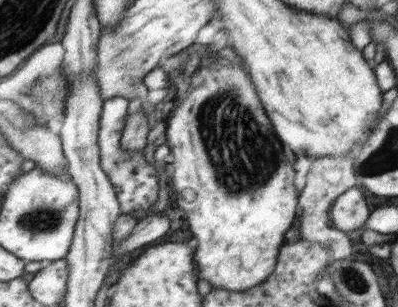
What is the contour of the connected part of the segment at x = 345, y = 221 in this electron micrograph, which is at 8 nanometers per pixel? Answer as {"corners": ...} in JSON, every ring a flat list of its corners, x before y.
{"corners":[[354,186,340,195,331,208,331,219,334,226,342,232,354,232,365,228,372,208,366,204,360,187]]}

